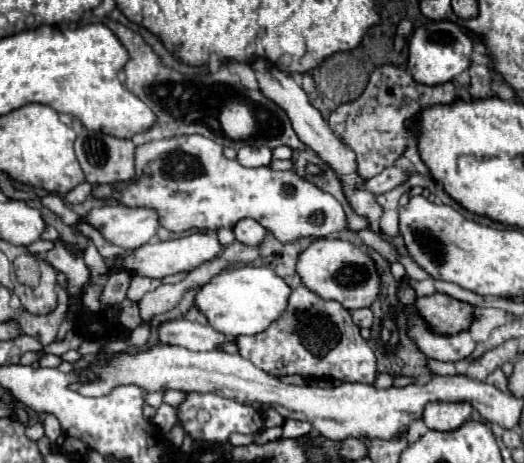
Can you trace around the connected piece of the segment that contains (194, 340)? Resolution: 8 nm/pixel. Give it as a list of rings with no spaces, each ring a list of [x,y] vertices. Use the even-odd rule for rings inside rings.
[[[186,318],[162,324],[160,340],[164,344],[182,346],[188,350],[218,350],[224,342],[236,342],[236,336],[222,334],[210,324],[190,322]]]

